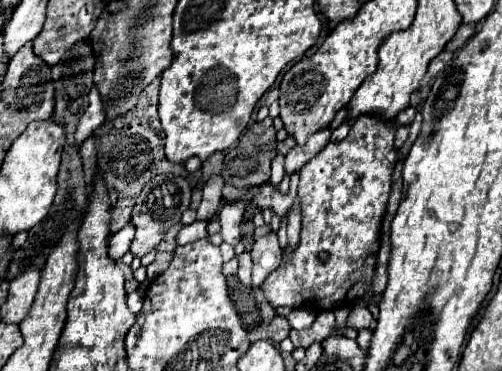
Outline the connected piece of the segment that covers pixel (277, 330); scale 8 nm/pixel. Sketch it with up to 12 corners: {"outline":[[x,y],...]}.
{"outline":[[276,315],[268,325],[270,341],[280,343],[290,333],[288,319]]}

